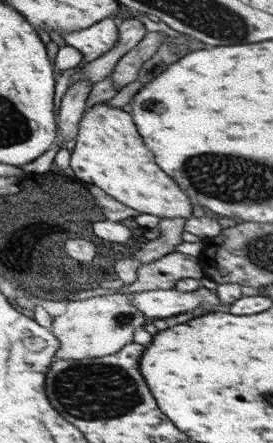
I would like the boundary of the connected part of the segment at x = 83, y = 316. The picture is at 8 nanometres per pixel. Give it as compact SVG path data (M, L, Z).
M119 291L114 294L92 296L82 300L68 301L65 312L52 318L51 333L58 340L56 359L98 358L114 354L133 342L132 333L148 321L131 305L131 293Z

